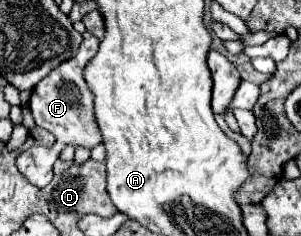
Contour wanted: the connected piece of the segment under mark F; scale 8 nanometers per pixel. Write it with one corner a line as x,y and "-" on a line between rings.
83,34
83,44
79,48
79,54
57,68
53,68
35,88
29,100
29,108
33,112
35,124
41,128
47,128
55,136
55,144
51,146
53,152
61,152
65,144
73,146
97,146
101,144
101,132
97,130
97,122
93,120
93,94
89,92
89,86
85,84
83,70
85,64
97,54
99,40
91,34

